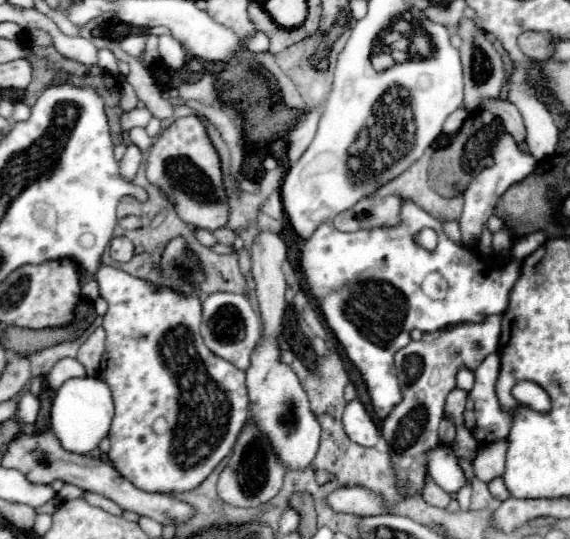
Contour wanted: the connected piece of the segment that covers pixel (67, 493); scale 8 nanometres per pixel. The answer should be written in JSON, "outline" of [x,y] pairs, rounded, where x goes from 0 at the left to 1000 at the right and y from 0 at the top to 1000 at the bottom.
{"outline":[[[114,896],[111,900],[111,907],[100,915],[100,926],[104,929],[118,929],[118,926],[135,926],[135,922],[142,922],[142,907],[139,904],[132,904],[132,900],[121,900],[121,896]]]}

